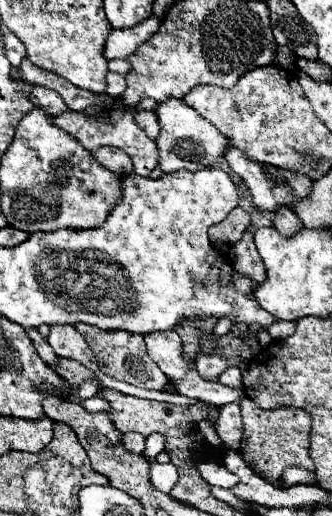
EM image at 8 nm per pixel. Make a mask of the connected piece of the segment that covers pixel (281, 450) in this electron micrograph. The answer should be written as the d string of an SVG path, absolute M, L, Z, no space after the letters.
M243 398L239 402L239 406L241 406L241 414L243 414L243 424L245 424L239 454L261 478L265 478L267 482L273 482L279 488L281 472L287 466L303 466L303 468L315 470L313 460L309 458L311 420L305 410L279 408L273 412L261 412L261 408L257 408L257 404L253 404L253 400L249 400L249 398Z

